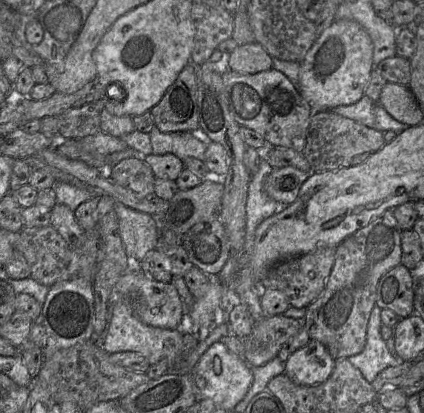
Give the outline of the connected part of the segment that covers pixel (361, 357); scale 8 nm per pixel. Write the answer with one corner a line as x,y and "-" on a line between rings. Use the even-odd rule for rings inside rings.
377,305
373,307
367,324
364,350
357,355
347,358
369,383
372,383
384,369
397,366
403,362
399,357
393,357
390,354
386,341
382,338
381,310

